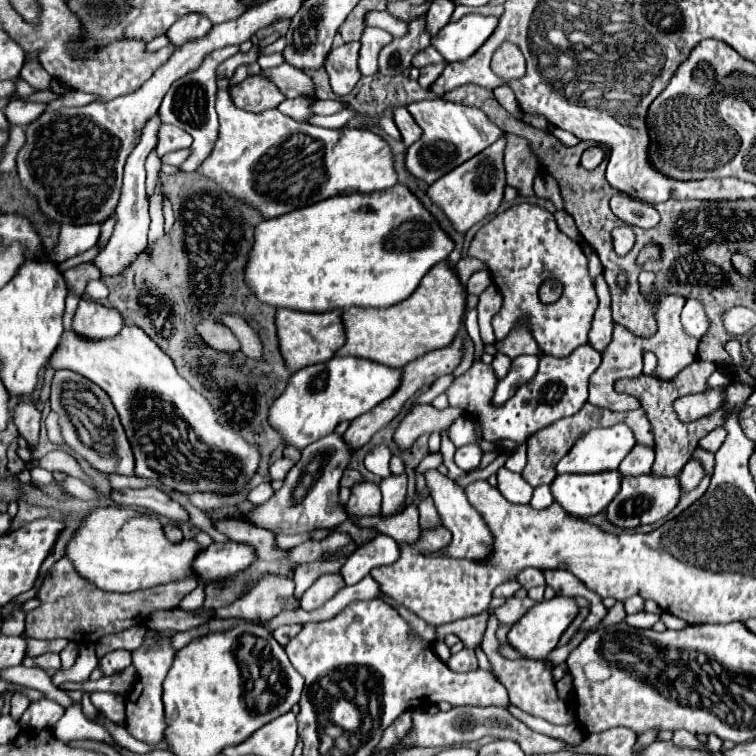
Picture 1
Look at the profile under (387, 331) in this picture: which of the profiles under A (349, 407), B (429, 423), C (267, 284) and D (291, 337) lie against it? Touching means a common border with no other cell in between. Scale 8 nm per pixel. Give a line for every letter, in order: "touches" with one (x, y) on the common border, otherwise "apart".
A: touches (368, 359)
B: apart
C: touches (415, 288)
D: touches (344, 332)

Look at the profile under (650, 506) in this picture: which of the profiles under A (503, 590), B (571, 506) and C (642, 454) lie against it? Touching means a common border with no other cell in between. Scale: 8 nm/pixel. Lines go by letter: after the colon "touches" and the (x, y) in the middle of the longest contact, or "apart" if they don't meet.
A: apart
B: touches (614, 495)
C: touches (635, 475)

